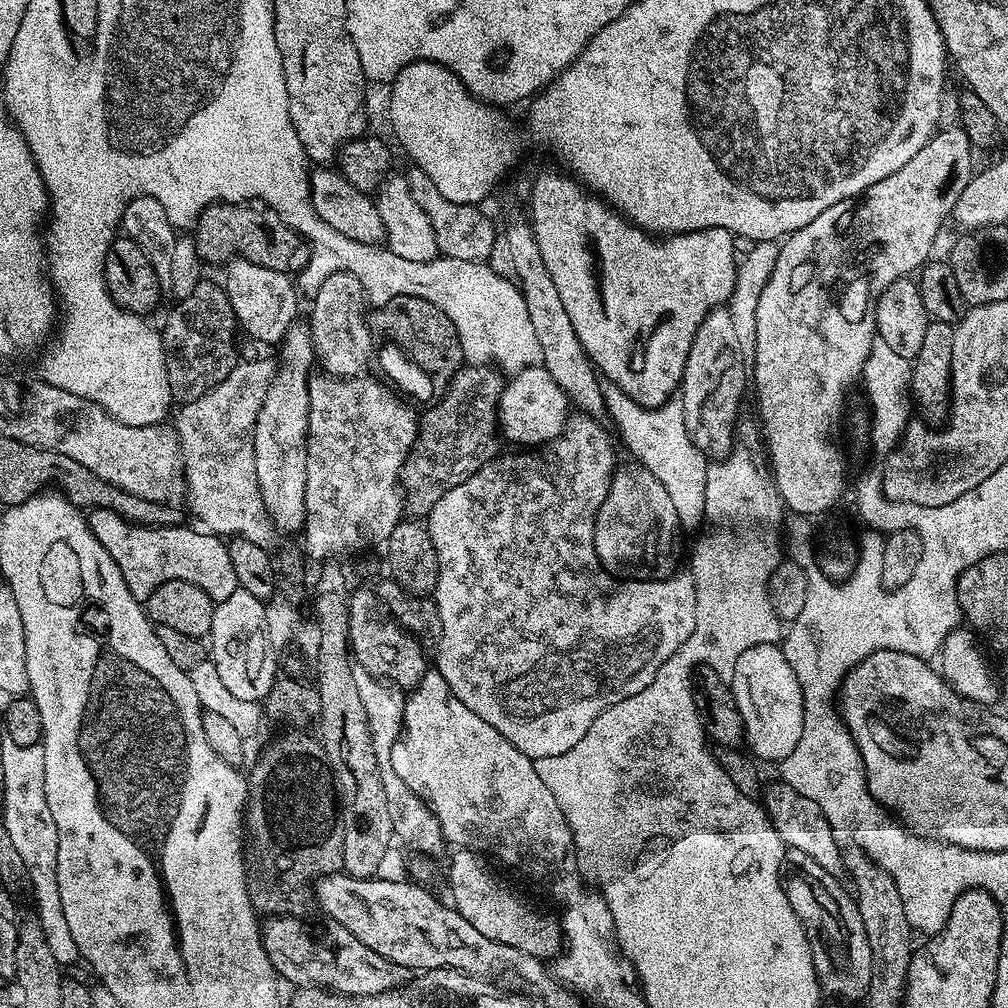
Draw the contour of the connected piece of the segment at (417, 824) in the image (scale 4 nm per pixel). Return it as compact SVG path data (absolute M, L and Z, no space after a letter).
M353 667L352 673L354 683L358 686L358 694L362 698L362 706L366 709L366 718L370 722L370 734L382 774L382 790L386 790L386 806L390 806L390 822L395 839L405 840L413 848L413 853L436 858L436 855L446 848L438 818L432 813L431 807L416 796L414 790L410 790L410 786L406 786L406 782L402 782L402 778L398 778L398 774L394 772L392 745L400 741L400 729L404 726L405 693L393 688L379 676L372 676L365 668Z

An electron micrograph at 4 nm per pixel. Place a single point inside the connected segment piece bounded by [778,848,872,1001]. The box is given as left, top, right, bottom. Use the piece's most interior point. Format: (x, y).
(839, 948)

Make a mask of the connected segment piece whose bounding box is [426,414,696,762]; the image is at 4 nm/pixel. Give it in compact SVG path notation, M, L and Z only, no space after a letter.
M583 414L569 415L568 423L564 425L564 431L546 444L529 447L527 450L512 450L505 454L497 454L492 460L488 460L477 472L470 474L466 482L454 486L454 490L446 490L442 498L432 507L432 511L426 517L428 533L434 542L434 550L438 558L438 582L434 599L438 606L438 618L442 618L442 638L434 649L435 671L446 678L446 686L462 702L462 706L470 706L482 722L490 722L502 738L506 738L522 754L526 754L534 762L542 758L554 758L558 754L566 754L576 745L586 730L610 706L646 690L658 674L658 670L690 638L694 630L694 618L696 617L696 583L691 571L680 570L675 573L672 584L671 579L666 580L630 580L617 578L607 572L600 564L598 554L594 550L594 526L596 515L606 502L606 494L610 490L612 476L616 473L618 459L616 460L616 448L608 437L606 429L600 425L599 419Z

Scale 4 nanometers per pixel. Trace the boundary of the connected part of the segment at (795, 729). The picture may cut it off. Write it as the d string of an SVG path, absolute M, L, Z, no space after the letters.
M759 644L742 650L730 683L734 702L738 702L742 714L744 738L751 755L760 762L784 761L790 750L798 746L798 738L802 738L804 711L802 686L798 686L798 678L794 678L794 670L790 670L790 662L786 662L783 647L780 644Z

